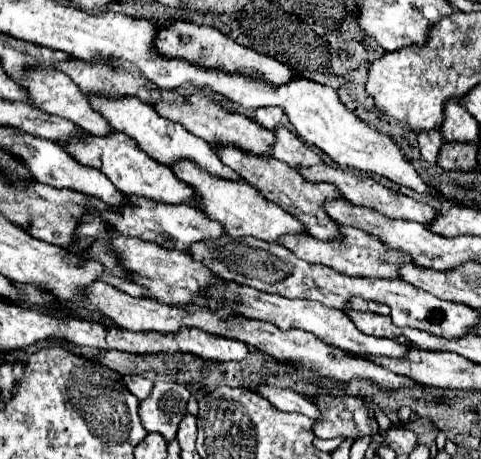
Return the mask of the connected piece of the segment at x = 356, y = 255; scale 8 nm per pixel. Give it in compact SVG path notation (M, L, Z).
M341 226L341 238L337 242L323 242L323 240L307 236L307 238L283 238L281 244L285 248L289 248L295 256L303 258L305 262L323 264L323 266L329 266L341 274L347 274L347 276L395 280L395 278L401 278L399 270L403 264L413 264L413 258L407 252L393 250L391 246L387 246L377 236L367 234L367 232L363 234L363 230L349 228L349 226Z

